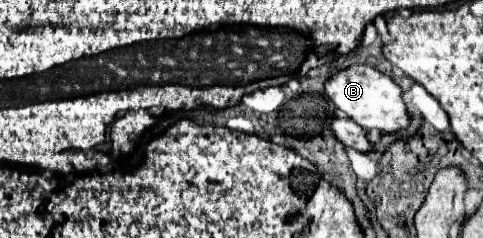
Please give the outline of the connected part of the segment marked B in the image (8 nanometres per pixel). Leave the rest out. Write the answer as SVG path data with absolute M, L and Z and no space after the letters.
M351 65L325 81L325 93L349 119L365 129L379 129L383 133L395 133L409 125L409 115L401 99L401 87L389 77L369 65Z

